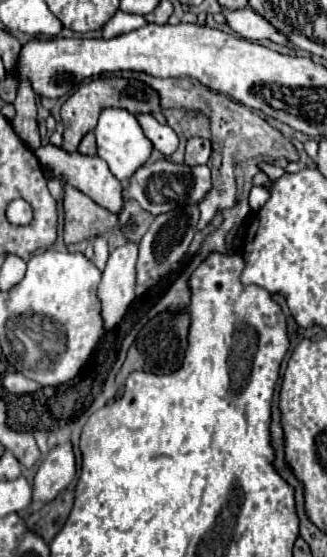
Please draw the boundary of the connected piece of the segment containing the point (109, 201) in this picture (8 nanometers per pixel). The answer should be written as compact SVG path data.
M41 145L39 149L33 149L35 157L39 159L39 163L45 167L45 177L47 179L61 179L65 183L69 183L71 187L79 189L81 193L85 193L87 197L91 197L95 203L99 203L101 207L109 209L111 213L119 213L123 207L123 199L121 199L121 183L119 179L109 171L107 163L101 157L89 157L89 155L81 155L81 153L67 153L57 145Z

